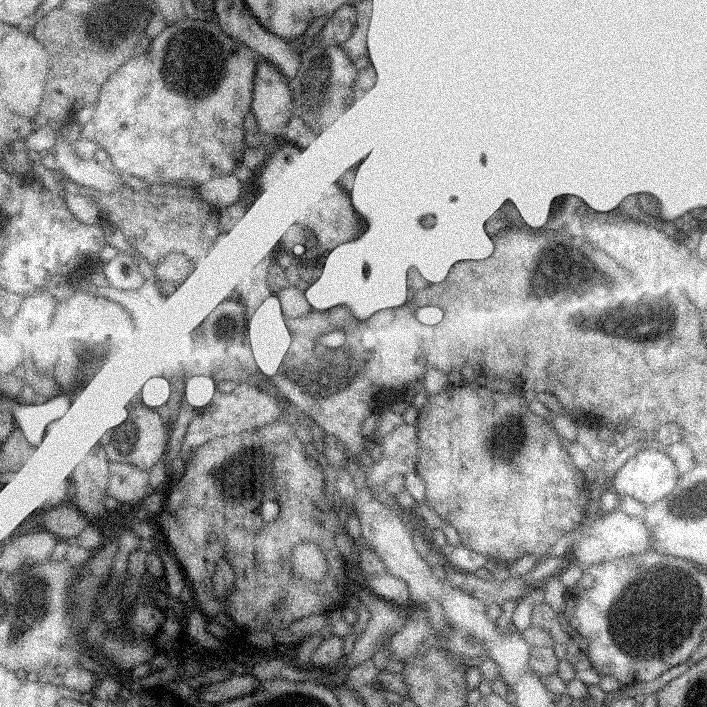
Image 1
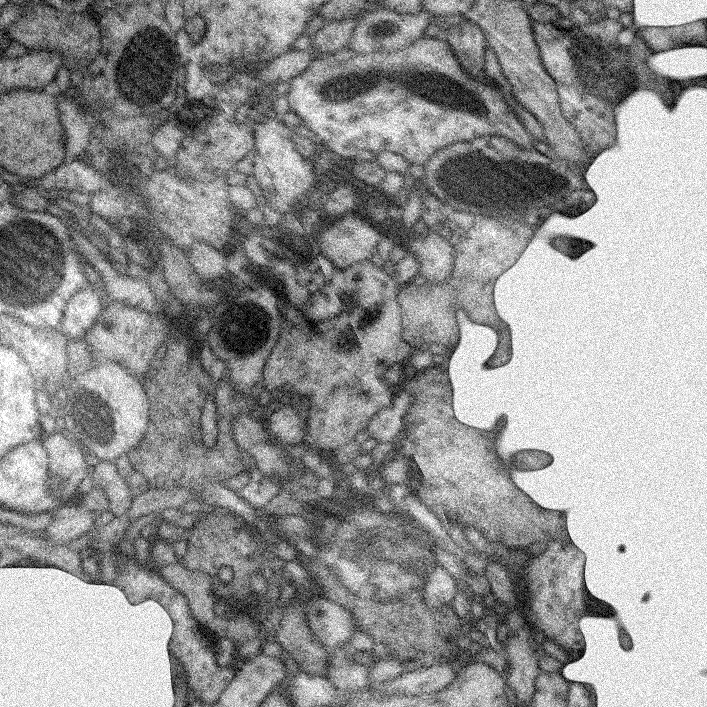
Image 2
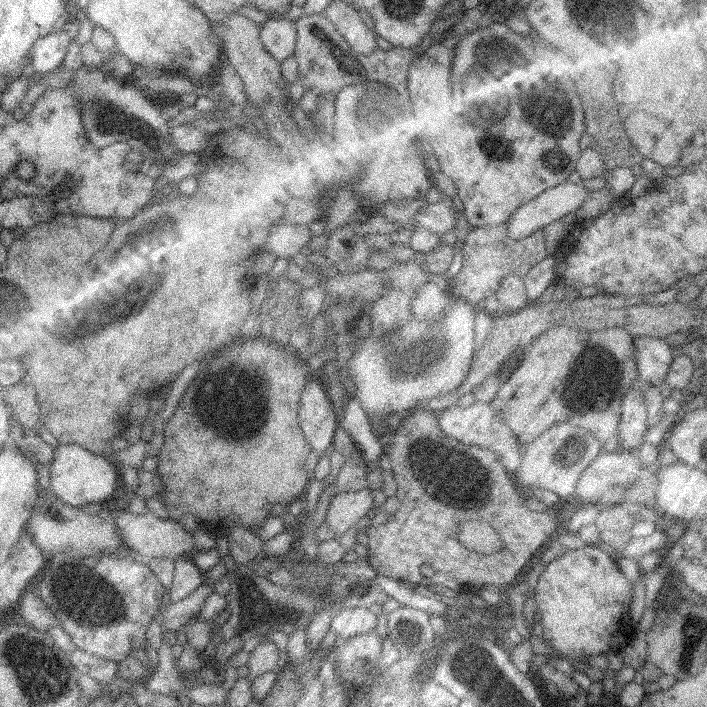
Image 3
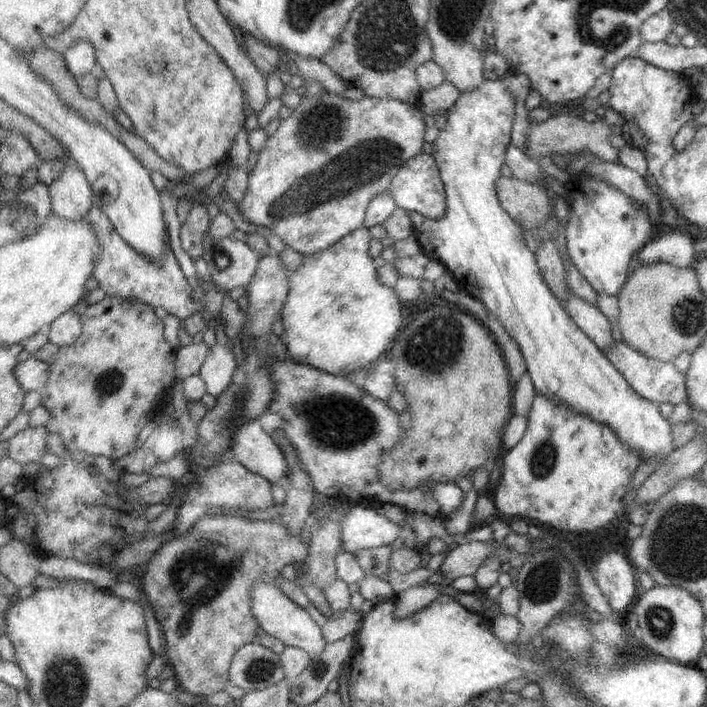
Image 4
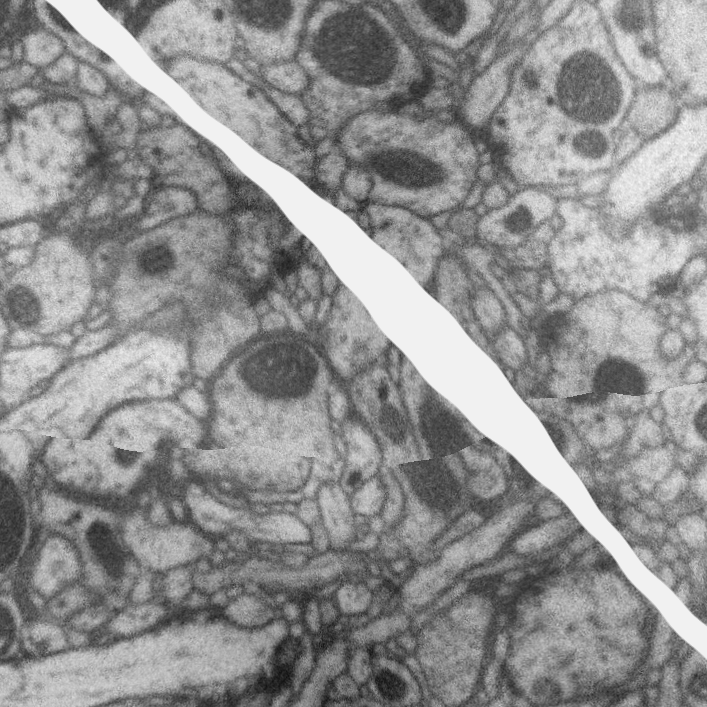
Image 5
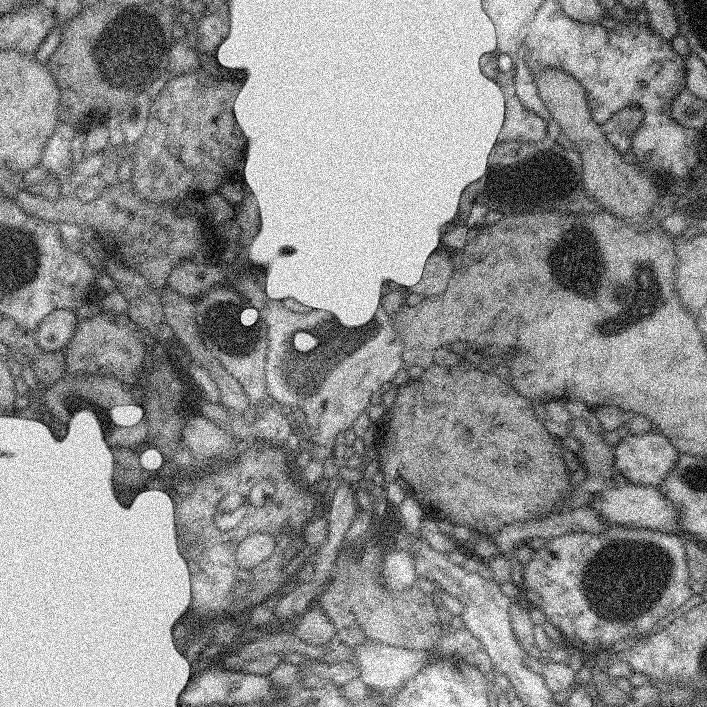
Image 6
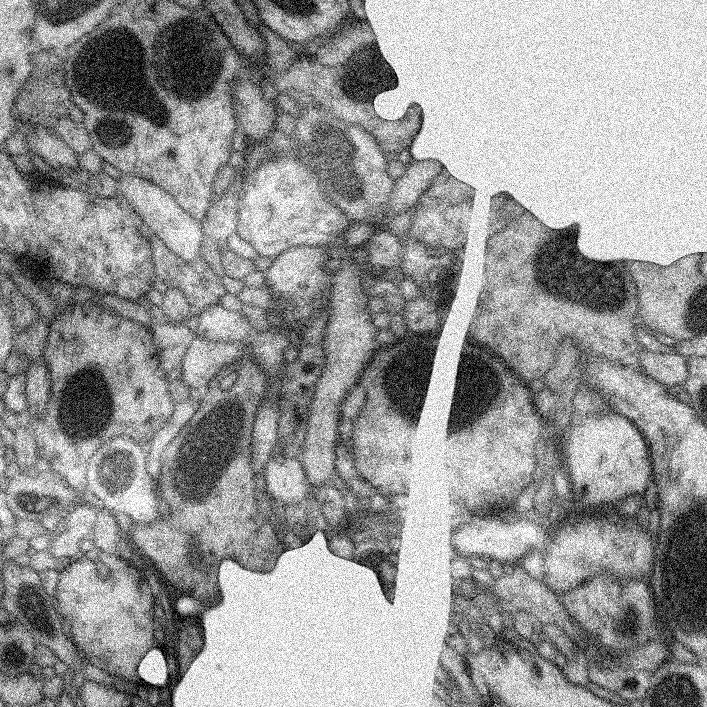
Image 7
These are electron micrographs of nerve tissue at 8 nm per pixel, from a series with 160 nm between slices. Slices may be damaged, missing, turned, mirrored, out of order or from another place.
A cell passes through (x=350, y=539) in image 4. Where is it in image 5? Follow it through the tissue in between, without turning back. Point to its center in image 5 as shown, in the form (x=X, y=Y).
(x=278, y=528)

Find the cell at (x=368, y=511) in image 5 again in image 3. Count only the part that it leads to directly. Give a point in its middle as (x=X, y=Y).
(x=344, y=509)

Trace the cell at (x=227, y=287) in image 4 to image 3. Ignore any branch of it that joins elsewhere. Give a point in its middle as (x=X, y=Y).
(x=552, y=204)

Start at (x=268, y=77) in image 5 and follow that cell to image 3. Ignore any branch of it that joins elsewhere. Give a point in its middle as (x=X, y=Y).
(x=276, y=36)

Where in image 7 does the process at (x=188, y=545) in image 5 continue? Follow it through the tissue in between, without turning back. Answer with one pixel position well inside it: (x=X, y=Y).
(x=573, y=553)

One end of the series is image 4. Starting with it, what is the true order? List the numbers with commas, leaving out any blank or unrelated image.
4, 5, 7, 3, 1, 6, 2

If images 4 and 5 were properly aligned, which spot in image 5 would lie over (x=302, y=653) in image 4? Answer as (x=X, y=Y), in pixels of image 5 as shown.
(x=359, y=666)

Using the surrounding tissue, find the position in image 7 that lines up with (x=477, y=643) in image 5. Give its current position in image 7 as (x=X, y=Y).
(x=176, y=634)

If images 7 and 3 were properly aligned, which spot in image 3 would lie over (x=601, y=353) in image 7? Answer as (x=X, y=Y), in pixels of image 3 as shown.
(x=94, y=365)

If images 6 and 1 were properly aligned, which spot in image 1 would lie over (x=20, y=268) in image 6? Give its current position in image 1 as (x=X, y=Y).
(x=10, y=234)

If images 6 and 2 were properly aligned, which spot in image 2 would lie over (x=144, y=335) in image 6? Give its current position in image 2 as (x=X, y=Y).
(x=158, y=338)

